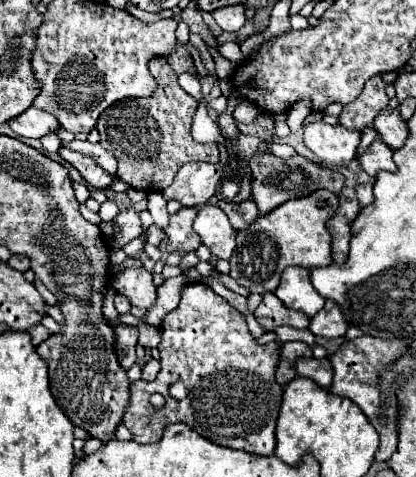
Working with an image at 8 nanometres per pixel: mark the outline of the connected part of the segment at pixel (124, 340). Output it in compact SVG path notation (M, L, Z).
M119 324L117 328L113 328L115 334L115 350L117 350L117 360L121 362L123 370L129 370L135 362L135 346L137 346L137 338L139 338L139 328L137 326L125 326Z

